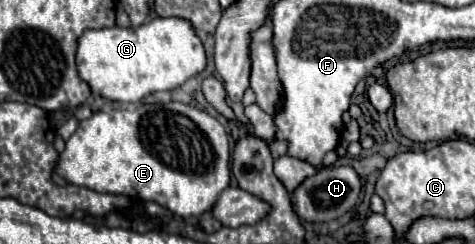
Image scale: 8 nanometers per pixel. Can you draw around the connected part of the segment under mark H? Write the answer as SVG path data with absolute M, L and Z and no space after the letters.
M330 165L320 167L312 177L306 177L292 193L292 207L296 215L308 223L328 223L340 219L348 211L352 211L358 203L362 191L360 175L350 165Z

